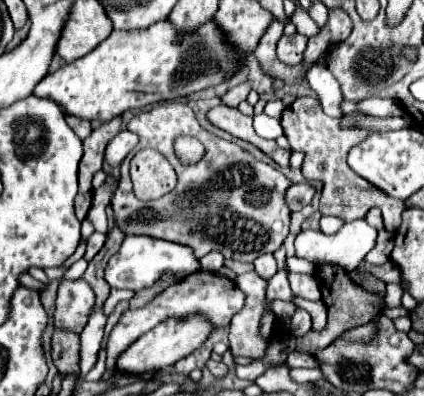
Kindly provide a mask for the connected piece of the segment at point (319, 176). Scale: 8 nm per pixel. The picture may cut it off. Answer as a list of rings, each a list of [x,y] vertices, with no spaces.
[[[298,97],[290,107],[284,109],[280,121],[282,121],[284,135],[290,141],[290,147],[306,155],[302,163],[302,175],[308,181],[322,183],[322,191],[320,191],[322,215],[336,215],[344,221],[354,221],[354,219],[362,219],[368,213],[368,209],[378,207],[382,211],[386,225],[400,225],[400,213],[406,209],[404,201],[384,195],[384,191],[380,191],[378,187],[372,187],[372,183],[364,183],[364,179],[360,179],[360,175],[356,175],[346,163],[348,151],[356,143],[360,143],[360,139],[366,139],[368,135],[372,135],[370,129],[358,127],[358,125],[344,127],[342,117],[332,119],[330,115],[324,115],[320,101],[314,97]]]

